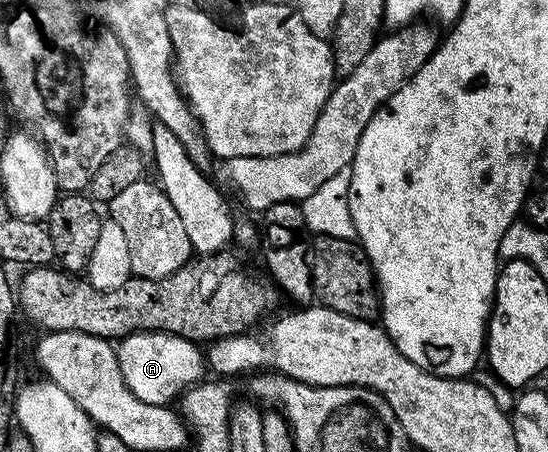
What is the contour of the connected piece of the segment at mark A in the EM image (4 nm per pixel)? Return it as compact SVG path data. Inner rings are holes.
M143 330L140 334L118 339L115 360L127 390L137 400L154 406L171 406L175 397L176 401L204 377L204 351L188 338L172 334Z

